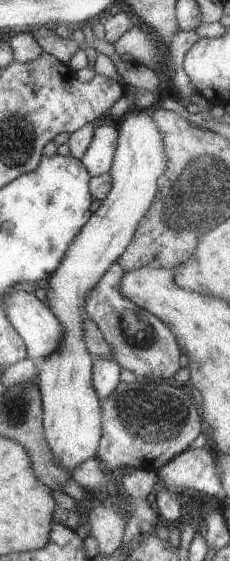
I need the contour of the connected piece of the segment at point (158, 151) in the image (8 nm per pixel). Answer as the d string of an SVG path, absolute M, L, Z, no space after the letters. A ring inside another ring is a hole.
M132 109L125 114L118 124L117 151L108 173L112 183L109 194L102 200L100 207L91 215L89 221L82 226L77 237L73 239L60 267L47 279L48 288L45 290L50 311L53 311L58 321L61 322L64 328L64 337L61 339L58 349L38 363L37 386L41 390L41 404L44 407L45 438L53 454L65 468L69 469L70 473L73 473L73 469L79 463L96 457L96 447L100 445L104 435L101 399L93 386L93 367L96 357L88 350L85 339L85 320L88 317L86 301L97 283L105 277L117 259L133 243L139 224L146 219L154 199L159 194L160 179L167 169L168 161L162 131L159 130L158 123L154 123L152 117L148 113L144 113L144 110Z

